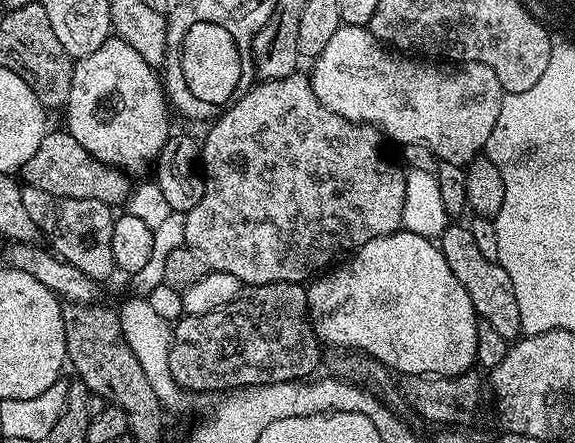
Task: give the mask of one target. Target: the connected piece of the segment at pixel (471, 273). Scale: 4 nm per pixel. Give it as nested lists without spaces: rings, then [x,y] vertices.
[[[450,224],[441,233],[439,249],[451,272],[455,272],[455,280],[467,288],[467,296],[471,296],[478,319],[491,324],[491,328],[495,328],[495,332],[499,332],[499,336],[506,340],[520,339],[523,331],[519,320],[519,304],[515,304],[515,288],[511,288],[511,276],[507,276],[500,262],[492,262],[483,256],[483,252],[475,245],[475,236],[471,236],[468,225]]]

